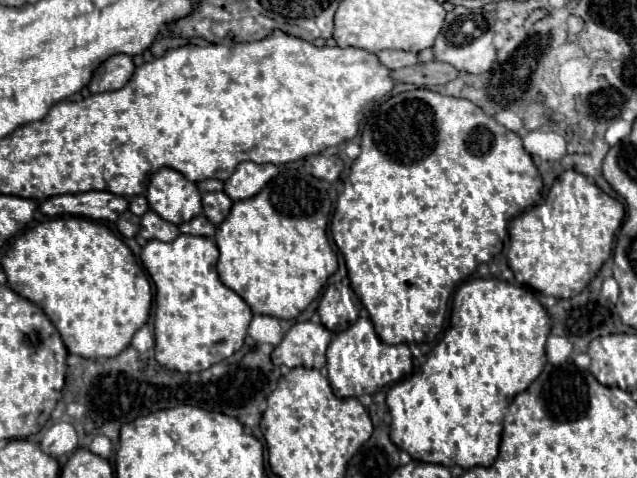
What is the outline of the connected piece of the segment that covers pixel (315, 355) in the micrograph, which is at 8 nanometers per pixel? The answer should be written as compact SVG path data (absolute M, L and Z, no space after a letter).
M300 321L284 335L282 343L272 351L274 365L322 369L326 365L326 347L332 333L322 323Z

